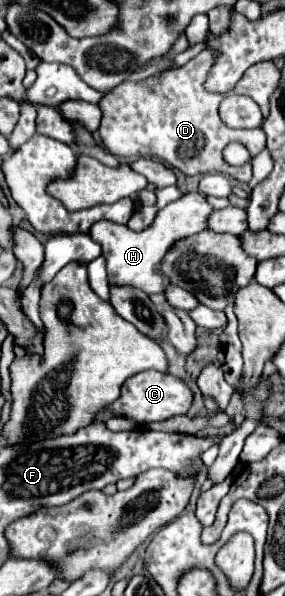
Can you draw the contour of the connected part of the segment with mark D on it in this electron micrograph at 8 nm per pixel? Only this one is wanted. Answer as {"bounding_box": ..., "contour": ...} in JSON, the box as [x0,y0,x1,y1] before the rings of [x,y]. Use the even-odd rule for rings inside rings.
{"bounding_box":[99,50,265,184],"contour":[[[203,50],[181,68],[141,82],[123,82],[111,90],[99,102],[103,110],[99,134],[107,150],[119,158],[157,156],[187,176],[219,172],[247,184],[251,180],[251,162],[231,166],[223,160],[223,148],[229,142],[241,142],[253,158],[265,148],[265,134],[259,128],[233,130],[221,122],[219,104],[227,94],[211,94],[203,88],[203,74],[209,72],[213,58],[211,50]]]}

